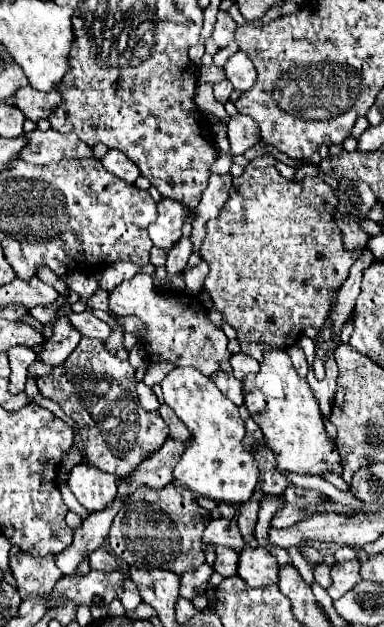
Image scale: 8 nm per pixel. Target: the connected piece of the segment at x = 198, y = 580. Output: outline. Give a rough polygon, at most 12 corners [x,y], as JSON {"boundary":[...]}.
{"boundary":[[202,564],[180,578],[180,596],[194,600],[212,568]]}

